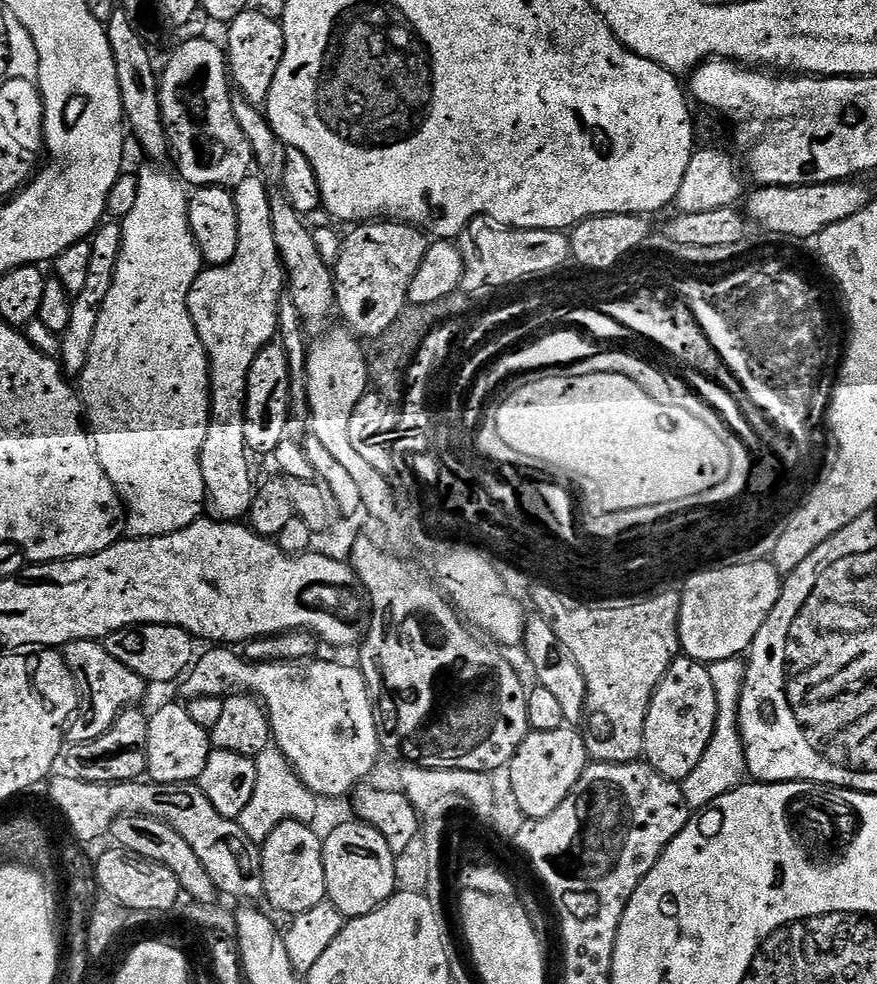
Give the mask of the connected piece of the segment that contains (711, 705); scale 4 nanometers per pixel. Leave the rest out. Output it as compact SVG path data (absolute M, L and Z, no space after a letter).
M681 654L668 667L666 674L660 679L650 698L644 733L642 734L642 746L644 747L642 756L648 767L654 769L658 774L662 774L667 780L683 782L693 779L697 775L696 767L700 763L702 763L701 765L705 763L704 755L709 755L710 738L716 725L718 698L721 693L718 691L718 685L710 682L708 670L709 665Z

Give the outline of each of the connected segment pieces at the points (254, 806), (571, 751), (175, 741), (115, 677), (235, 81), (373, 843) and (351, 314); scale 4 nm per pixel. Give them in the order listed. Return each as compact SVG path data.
M269 746L254 759L258 770L258 782L254 782L254 794L246 805L246 810L242 810L238 821L249 841L253 845L262 846L276 827L287 820L309 826L315 825L318 797L305 786L292 763L280 753L279 748Z
M565 726L545 732L529 731L522 746L518 746L512 763L508 765L506 775L512 783L512 796L516 799L517 806L528 815L525 817L529 821L541 820L546 818L546 814L554 814L554 810L562 806L589 763L590 757L583 735L575 727Z
M183 703L164 704L156 713L151 713L146 747L146 776L157 784L191 784L199 781L202 770L206 770L206 758L214 751L209 729L198 726Z
M72 640L63 645L62 655L80 695L76 711L66 728L69 745L90 742L106 734L121 712L141 703L139 700L144 696L146 681L128 666L122 666L114 654L105 650L100 640Z
M246 10L227 25L226 59L231 83L235 91L257 106L267 105L274 74L284 57L284 25L264 12Z
M356 818L350 820L349 824L338 825L322 840L324 845L322 866L326 870L326 890L328 891L326 900L327 903L333 904L345 918L370 914L375 908L385 904L390 897L395 896L398 891L395 876L397 855L391 852L386 837L370 824L365 824Z
M364 222L347 237L343 237L340 256L334 265L336 308L344 315L343 323L357 337L375 338L391 326L394 318L408 304L408 283L422 266L422 258L428 253L429 237L421 229L403 222Z

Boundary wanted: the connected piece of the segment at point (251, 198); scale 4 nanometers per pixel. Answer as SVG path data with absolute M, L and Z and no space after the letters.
M256 174L236 185L232 197L238 214L238 250L230 262L205 267L188 295L190 318L208 356L210 415L200 466L207 503L216 507L215 515L220 518L247 517L252 505L254 483L244 442L248 375L257 354L277 339L279 302L286 292L284 265L274 242L274 222L270 222L268 189Z

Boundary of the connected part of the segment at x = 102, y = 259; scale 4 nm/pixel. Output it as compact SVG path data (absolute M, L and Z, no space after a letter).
M104 222L97 227L90 237L90 275L82 285L82 290L72 297L70 310L70 326L60 336L60 352L58 363L65 376L78 378L86 370L86 362L90 358L90 346L94 342L94 326L98 326L98 314L102 310L102 302L106 302L106 294L110 294L110 282L114 278L114 270L118 266L118 254L122 250L122 230L116 222Z

